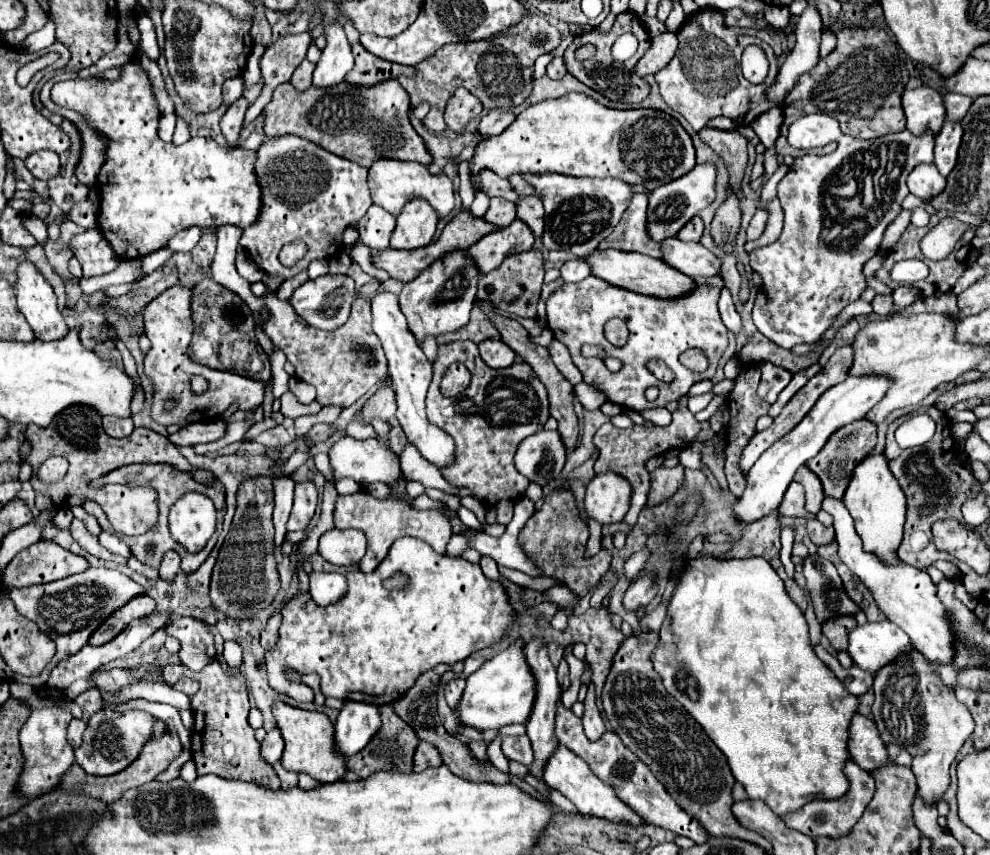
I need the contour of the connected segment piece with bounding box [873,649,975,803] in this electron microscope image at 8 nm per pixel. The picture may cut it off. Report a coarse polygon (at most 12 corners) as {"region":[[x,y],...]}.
{"region":[[917,653],[875,673],[875,725],[905,745],[925,801],[973,717]]}

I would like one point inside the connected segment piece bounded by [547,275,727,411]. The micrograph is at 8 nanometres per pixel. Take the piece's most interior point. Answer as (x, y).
(576, 312)

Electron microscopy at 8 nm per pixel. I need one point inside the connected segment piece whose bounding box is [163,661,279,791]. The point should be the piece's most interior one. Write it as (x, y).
(222, 742)

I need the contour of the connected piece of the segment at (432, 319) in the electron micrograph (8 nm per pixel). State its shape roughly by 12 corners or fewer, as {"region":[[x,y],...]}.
{"region":[[455,249],[405,283],[417,341],[467,325],[481,271]]}

